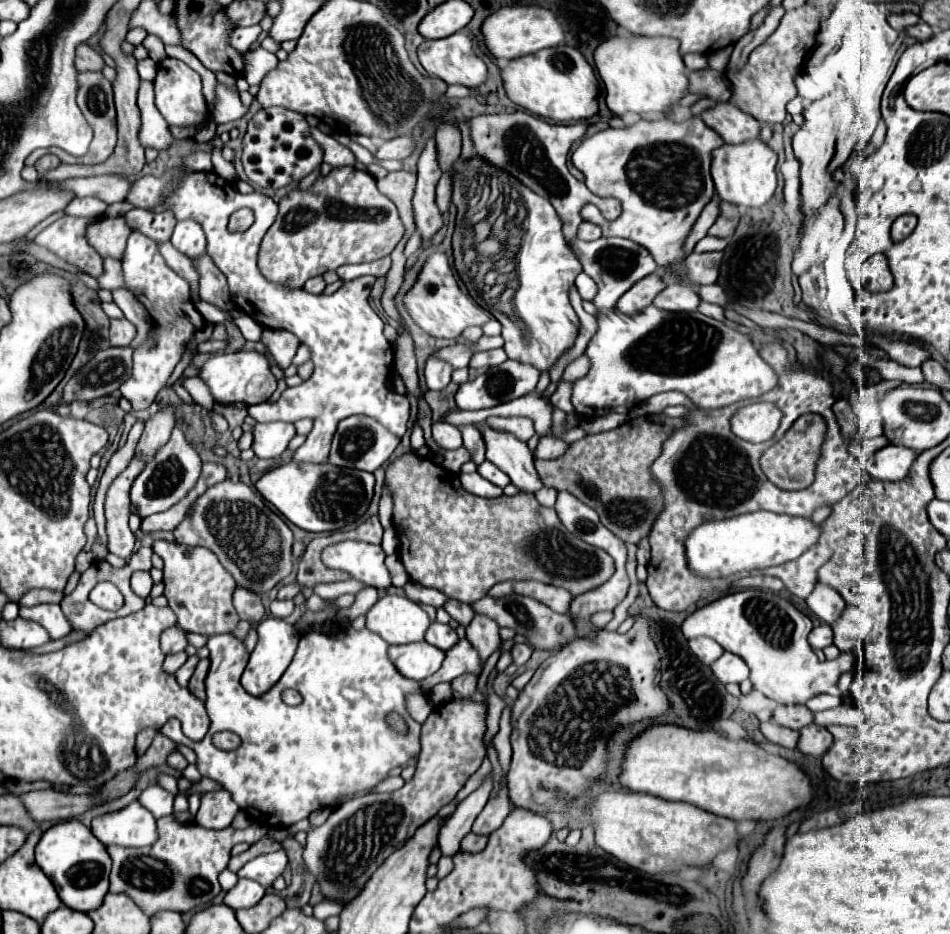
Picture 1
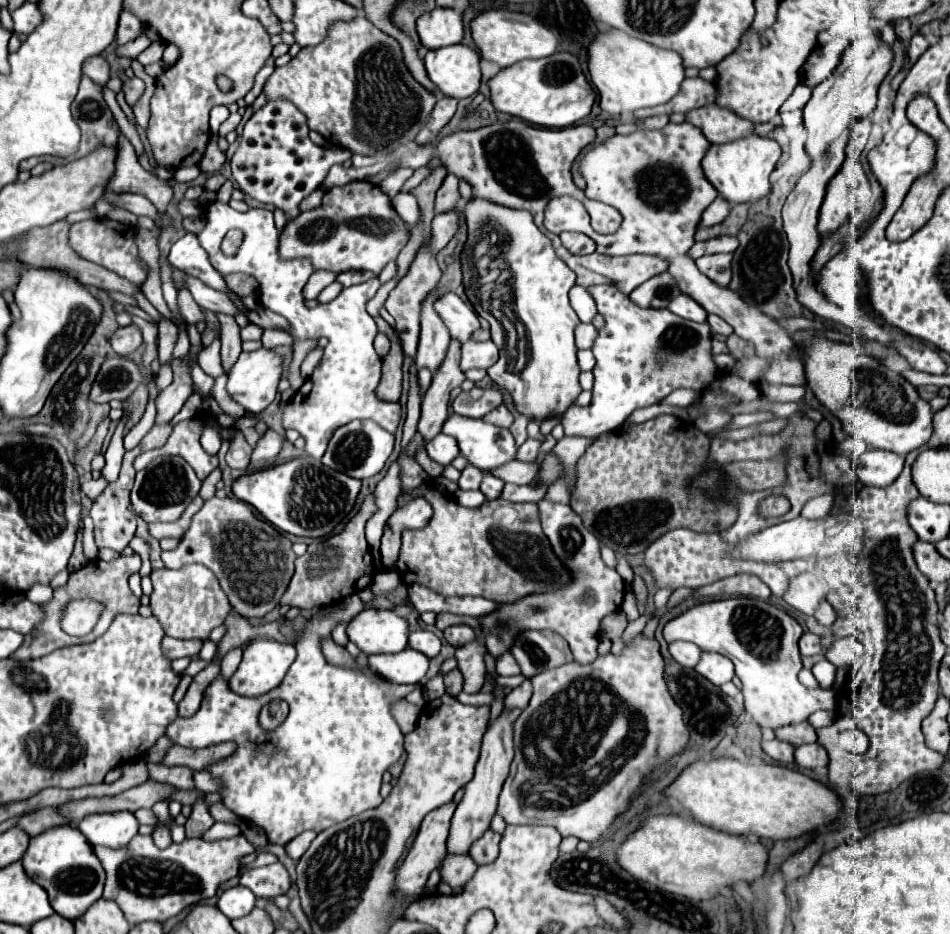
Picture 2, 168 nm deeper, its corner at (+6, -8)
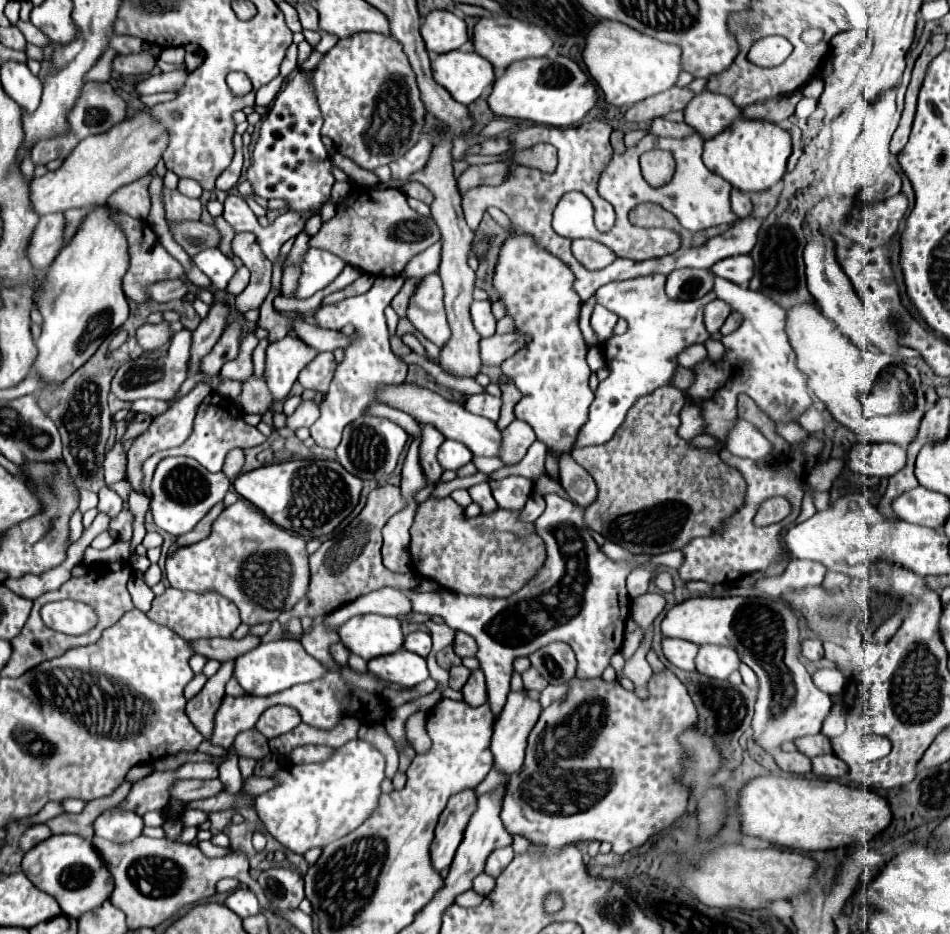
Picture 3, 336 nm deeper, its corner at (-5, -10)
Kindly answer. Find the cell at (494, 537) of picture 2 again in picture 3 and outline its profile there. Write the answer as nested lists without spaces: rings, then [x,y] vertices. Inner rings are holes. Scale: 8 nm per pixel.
[[[429,496],[419,504],[419,514],[411,526],[411,556],[413,570],[429,580],[439,582],[443,588],[469,596],[497,596],[507,598],[515,594],[527,580],[535,576],[539,566],[545,562],[545,544],[535,534],[533,524],[519,520],[519,512],[497,510],[489,516],[465,518],[463,508],[453,498],[435,498]]]

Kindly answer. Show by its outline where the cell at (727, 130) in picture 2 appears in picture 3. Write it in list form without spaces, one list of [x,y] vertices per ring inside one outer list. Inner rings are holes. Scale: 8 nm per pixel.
[[[703,90],[691,98],[691,104],[687,104],[683,114],[685,122],[693,126],[703,138],[713,138],[729,128],[733,120],[741,116],[741,110],[731,102],[731,98]]]

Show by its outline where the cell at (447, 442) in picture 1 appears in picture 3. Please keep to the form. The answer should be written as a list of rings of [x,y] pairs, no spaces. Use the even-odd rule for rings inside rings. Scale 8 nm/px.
[[[445,440],[439,446],[439,454],[437,454],[437,460],[445,470],[457,470],[467,462],[471,462],[471,458],[473,458],[471,450],[455,440]]]

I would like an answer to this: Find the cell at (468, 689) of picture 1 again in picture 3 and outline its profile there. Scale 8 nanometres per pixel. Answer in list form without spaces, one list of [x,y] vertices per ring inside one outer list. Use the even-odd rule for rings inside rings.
[[[453,666],[453,668],[449,670],[449,688],[461,690],[461,688],[465,686],[469,674],[471,674],[471,670],[467,670],[465,666]]]

